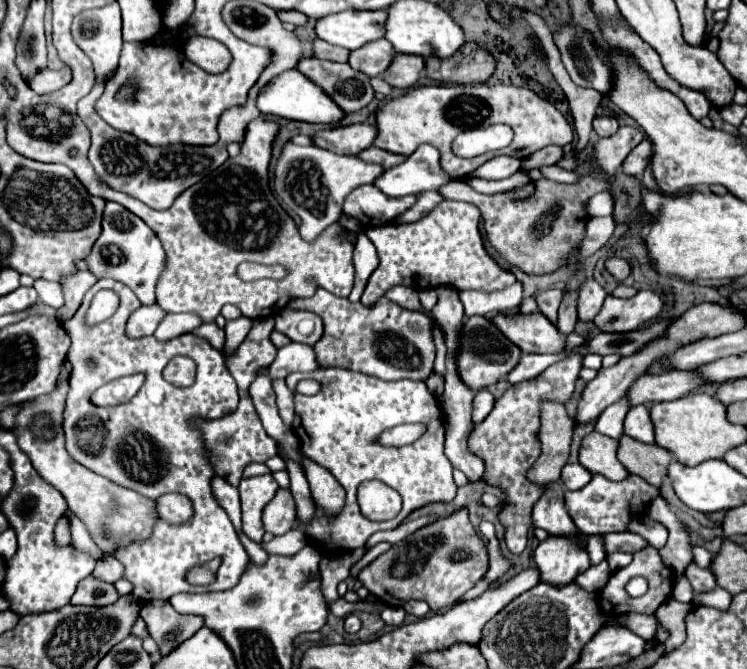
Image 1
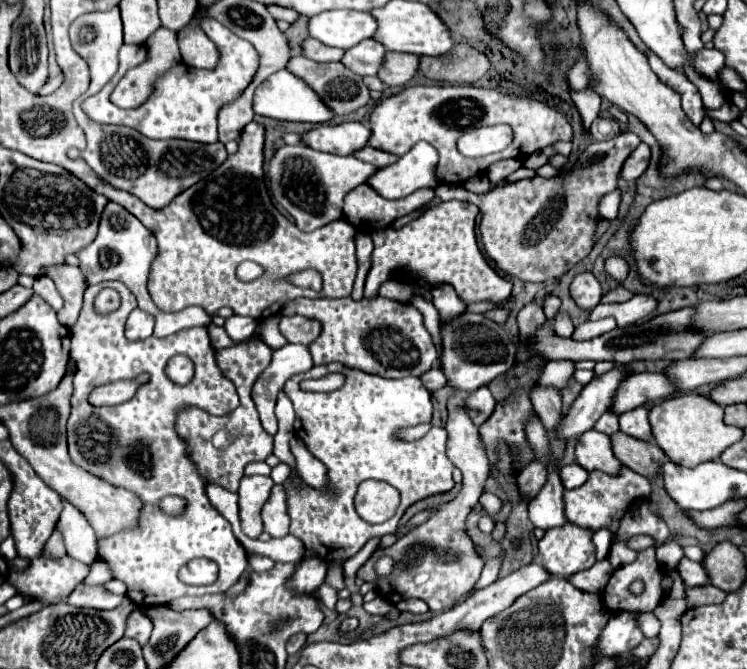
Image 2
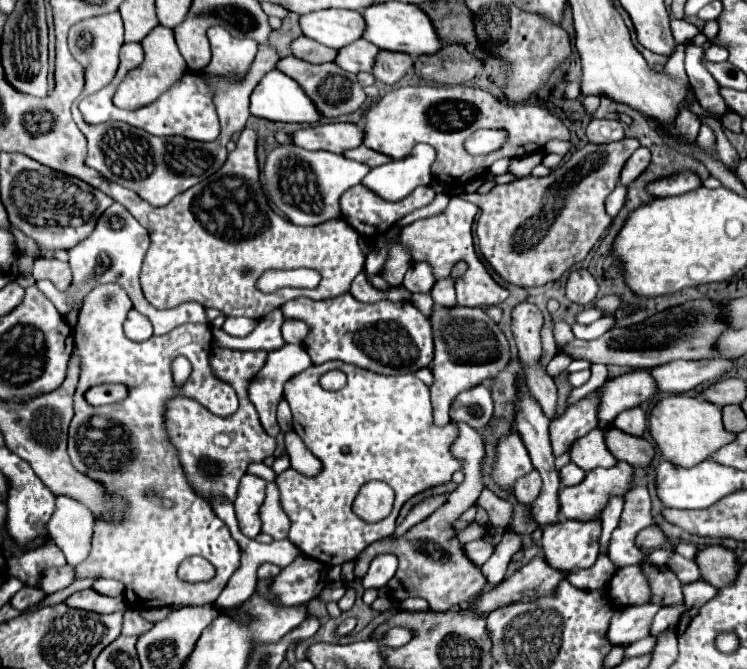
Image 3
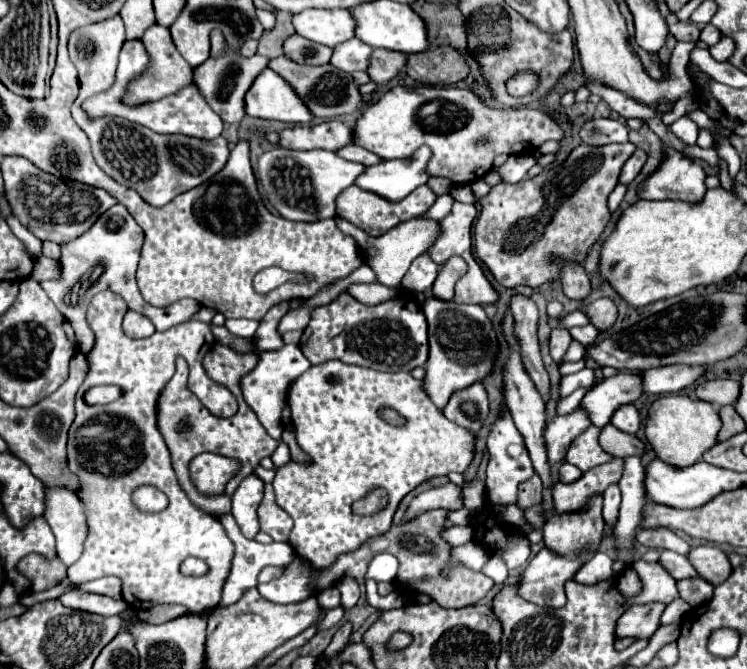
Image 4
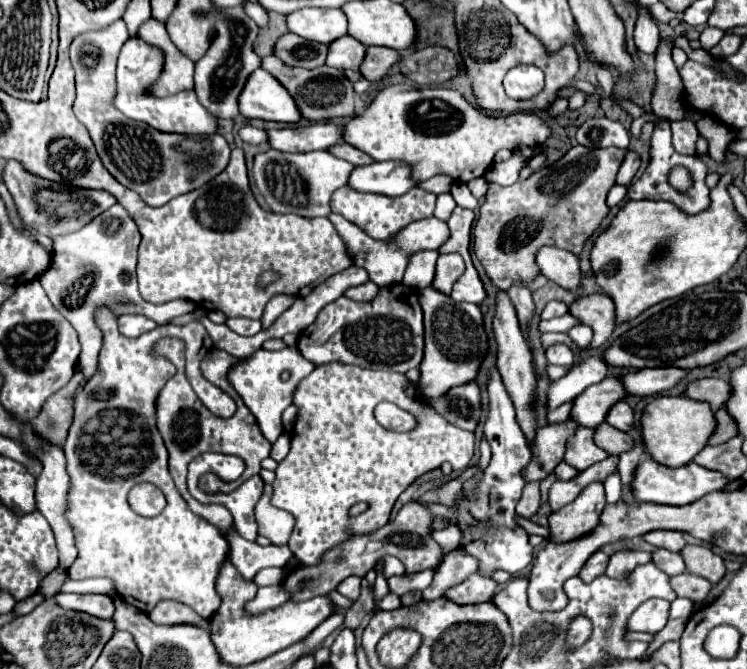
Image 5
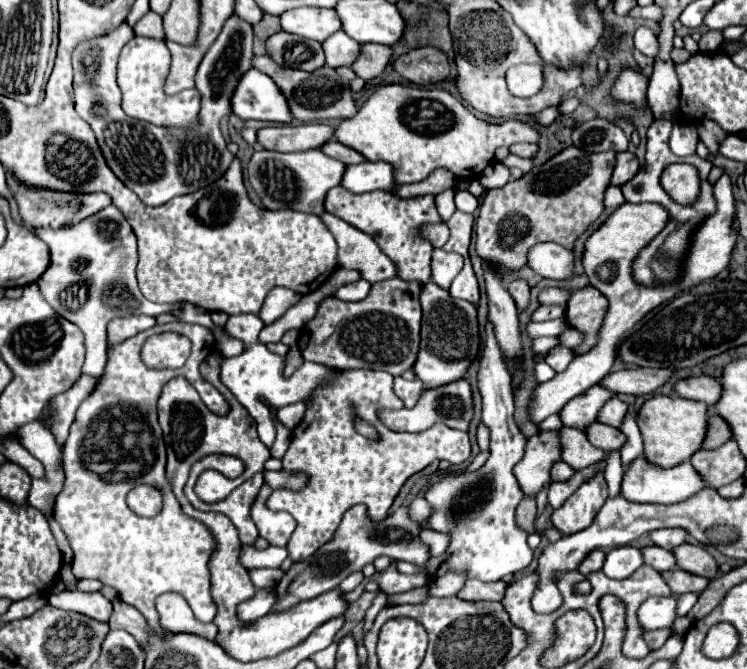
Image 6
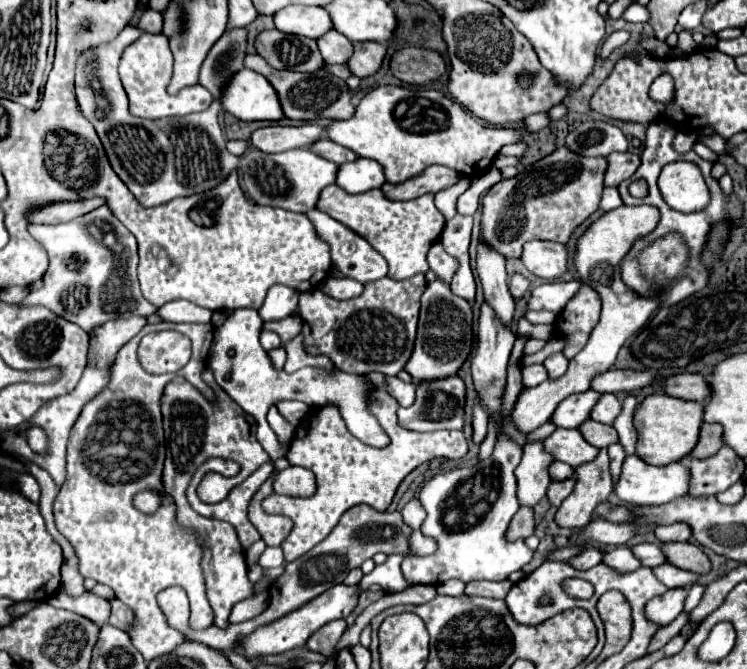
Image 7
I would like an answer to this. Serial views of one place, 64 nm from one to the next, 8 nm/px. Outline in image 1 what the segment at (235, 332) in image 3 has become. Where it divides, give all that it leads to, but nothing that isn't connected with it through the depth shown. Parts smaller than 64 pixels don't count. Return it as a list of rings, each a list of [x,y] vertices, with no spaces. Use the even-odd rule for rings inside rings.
[[[248,318],[230,320],[225,327],[226,342],[223,348],[223,353],[231,355],[232,352],[236,352],[238,344],[240,344],[240,342],[244,342],[244,338],[246,338],[246,334],[248,334],[250,326],[252,326],[252,320],[248,320]]]

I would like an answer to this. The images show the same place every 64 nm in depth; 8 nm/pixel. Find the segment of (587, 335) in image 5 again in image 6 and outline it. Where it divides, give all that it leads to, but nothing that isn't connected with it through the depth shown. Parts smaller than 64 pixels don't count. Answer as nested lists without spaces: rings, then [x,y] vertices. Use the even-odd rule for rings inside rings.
[[[568,328],[568,330],[560,336],[560,346],[576,348],[576,344],[580,344],[582,340],[584,340],[584,334],[576,332],[576,328]]]

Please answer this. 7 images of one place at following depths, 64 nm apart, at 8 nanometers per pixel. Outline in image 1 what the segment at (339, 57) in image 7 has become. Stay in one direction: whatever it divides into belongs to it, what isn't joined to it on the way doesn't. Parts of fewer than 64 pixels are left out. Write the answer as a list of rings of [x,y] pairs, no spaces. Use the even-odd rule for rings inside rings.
[[[376,40],[354,50],[348,64],[368,76],[378,76],[390,66],[394,54],[396,50],[392,48],[392,44],[388,44],[388,40]]]

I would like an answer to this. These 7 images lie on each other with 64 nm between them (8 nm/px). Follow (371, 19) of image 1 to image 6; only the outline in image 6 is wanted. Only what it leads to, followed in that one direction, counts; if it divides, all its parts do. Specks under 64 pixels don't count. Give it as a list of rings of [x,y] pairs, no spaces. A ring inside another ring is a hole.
[[[294,8],[280,16],[280,24],[286,32],[318,42],[332,36],[332,32],[342,30],[340,18],[328,8]]]

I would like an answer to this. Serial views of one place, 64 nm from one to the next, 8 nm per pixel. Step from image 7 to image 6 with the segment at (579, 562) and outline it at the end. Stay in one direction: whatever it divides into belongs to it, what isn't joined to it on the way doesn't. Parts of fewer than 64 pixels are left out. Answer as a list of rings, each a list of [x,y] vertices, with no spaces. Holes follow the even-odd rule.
[[[596,550],[596,552],[590,552],[590,556],[580,564],[578,572],[580,574],[590,574],[590,572],[596,572],[604,566],[604,552],[602,550]]]

